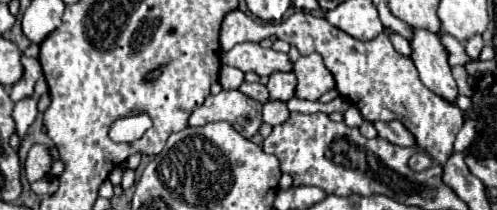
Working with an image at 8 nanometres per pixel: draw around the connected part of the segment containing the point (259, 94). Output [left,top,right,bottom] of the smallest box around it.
[240,81,270,103]

